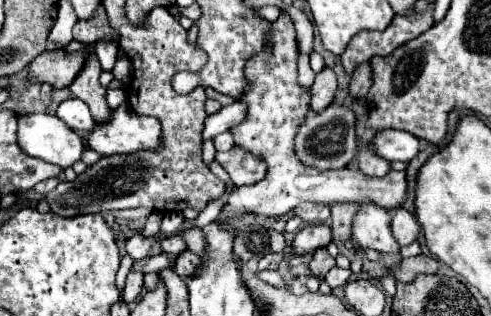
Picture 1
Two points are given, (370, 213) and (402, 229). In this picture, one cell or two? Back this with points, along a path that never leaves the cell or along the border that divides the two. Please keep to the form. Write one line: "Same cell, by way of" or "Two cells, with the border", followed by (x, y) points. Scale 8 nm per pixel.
Two cells, with the border (389, 211), (392, 218), (391, 230), (393, 233), (393, 238), (395, 238), (397, 244), (399, 244), (400, 247)

